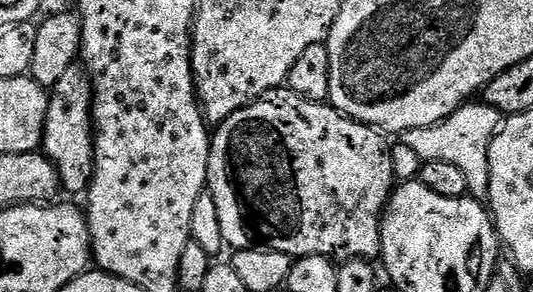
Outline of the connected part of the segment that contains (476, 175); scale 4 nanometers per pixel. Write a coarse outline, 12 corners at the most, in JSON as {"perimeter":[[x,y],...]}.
{"perimeter":[[467,102],[401,133],[424,162],[458,167],[469,195],[490,195],[488,150],[503,113]]}

